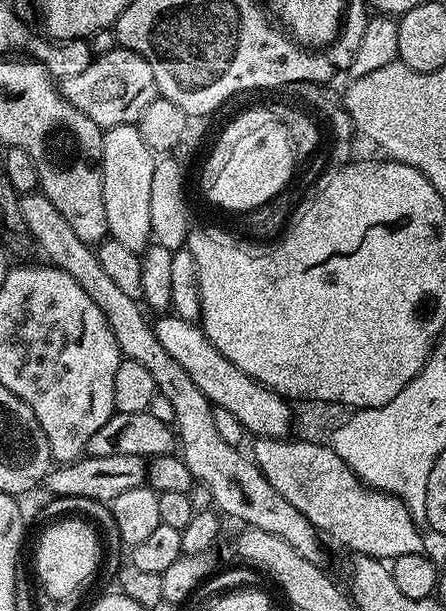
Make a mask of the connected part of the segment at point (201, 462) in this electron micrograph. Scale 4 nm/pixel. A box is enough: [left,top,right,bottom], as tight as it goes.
[20,190,323,562]

